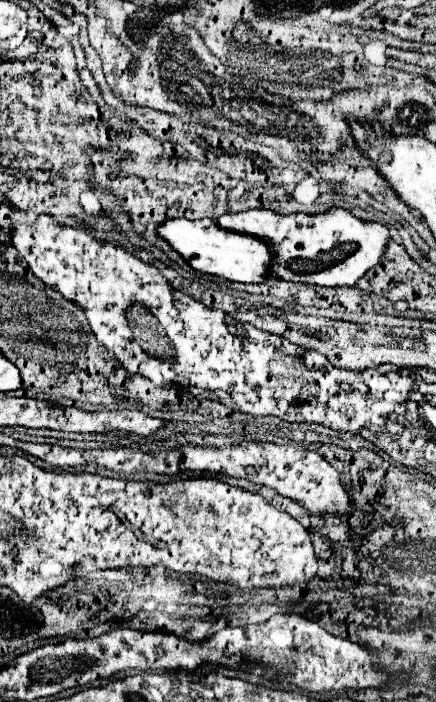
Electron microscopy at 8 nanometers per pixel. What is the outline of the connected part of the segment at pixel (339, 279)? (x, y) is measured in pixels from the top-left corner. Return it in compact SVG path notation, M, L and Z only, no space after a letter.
M255 208L237 214L223 214L217 220L219 228L259 236L275 250L271 276L293 284L313 286L353 286L369 268L373 268L387 246L389 232L383 224L363 222L343 208L331 208L327 214L275 214Z

